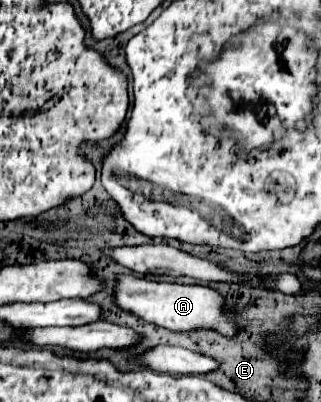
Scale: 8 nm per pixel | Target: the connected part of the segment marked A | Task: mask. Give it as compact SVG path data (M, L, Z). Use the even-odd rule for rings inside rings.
M119 274L115 280L113 300L121 310L141 318L143 322L153 322L169 330L213 328L225 336L233 336L237 330L237 322L223 314L221 296L209 286L181 286L181 284L153 282L133 274Z

